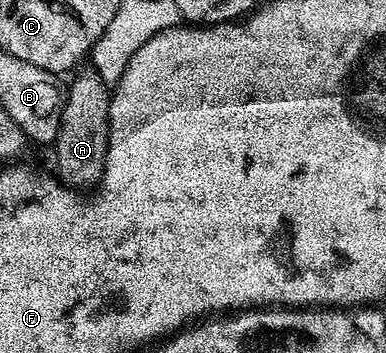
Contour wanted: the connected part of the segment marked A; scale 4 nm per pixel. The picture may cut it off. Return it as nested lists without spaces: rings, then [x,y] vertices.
[[[78,74],[74,75],[76,78],[72,80],[71,87],[68,85],[65,90],[61,128],[54,140],[53,150],[55,162],[59,165],[59,181],[76,192],[87,192],[98,187],[107,164],[111,135],[111,94],[108,83],[102,82],[98,74]]]

